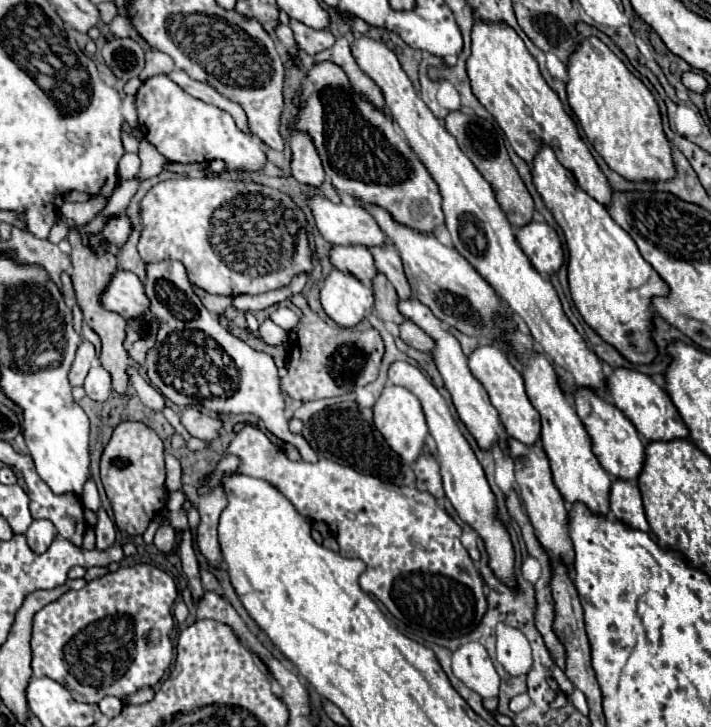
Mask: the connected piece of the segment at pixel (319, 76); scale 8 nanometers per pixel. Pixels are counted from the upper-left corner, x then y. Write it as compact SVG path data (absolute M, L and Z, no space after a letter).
M315 62L305 76L303 90L295 94L293 106L295 112L289 120L289 132L299 130L311 136L323 162L323 170L341 196L349 196L365 206L375 204L389 212L397 224L403 224L421 234L435 234L435 230L443 224L441 194L435 180L431 178L423 162L415 156L403 134L399 134L391 116L385 110L377 108L373 102L369 102L363 94L355 92L345 70L339 64Z

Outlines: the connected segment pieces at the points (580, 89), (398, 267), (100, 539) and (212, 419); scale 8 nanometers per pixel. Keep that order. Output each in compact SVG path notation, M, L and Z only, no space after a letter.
M599 38L585 40L579 46L579 50L571 54L567 72L569 72L569 82L567 82L569 106L575 112L577 120L581 122L587 140L601 154L601 158L607 162L611 170L615 170L629 182L667 182L677 176L677 166L671 158L671 144L663 132L661 112L653 94L637 76L633 76L627 70L627 66Z
M385 246L385 248L371 248L373 252L373 258L375 258L375 264L377 268L387 276L387 280L395 286L397 294L401 300L411 300L413 298L413 292L411 292L411 286L405 278L405 272L403 272L403 262L399 258L399 252L393 248L393 246Z
M99 510L99 514L97 514L95 534L97 534L97 550L107 550L115 544L115 526L109 520L109 516L105 514L105 510Z
M185 408L181 414L181 422L185 424L185 428L189 430L191 436L207 440L207 442L215 440L223 426L223 422L217 416L209 416L195 408Z

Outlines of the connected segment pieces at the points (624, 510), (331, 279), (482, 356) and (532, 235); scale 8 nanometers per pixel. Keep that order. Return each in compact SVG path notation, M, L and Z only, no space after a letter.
M615 480L611 484L611 514L633 530L643 530L651 534L651 526L645 518L639 486L627 480Z
M333 270L321 290L321 304L329 318L343 328L357 326L375 304L371 286L359 282L353 274Z
M493 344L479 346L469 356L469 368L471 368L471 374L485 386L485 390L491 398L491 404L499 412L505 432L511 438L523 442L525 446L533 446L541 438L541 416L525 392L525 382L523 382L521 372L513 366L513 362L507 358L507 354L499 346L493 346Z
M531 222L519 228L517 242L541 276L545 274L551 278L565 262L561 240L557 232L545 222Z

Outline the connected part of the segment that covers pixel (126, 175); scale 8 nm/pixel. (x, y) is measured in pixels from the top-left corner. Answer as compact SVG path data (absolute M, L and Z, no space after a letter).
M125 152L123 158L119 160L119 176L123 180L129 180L135 178L137 172L139 172L139 156L133 152Z

